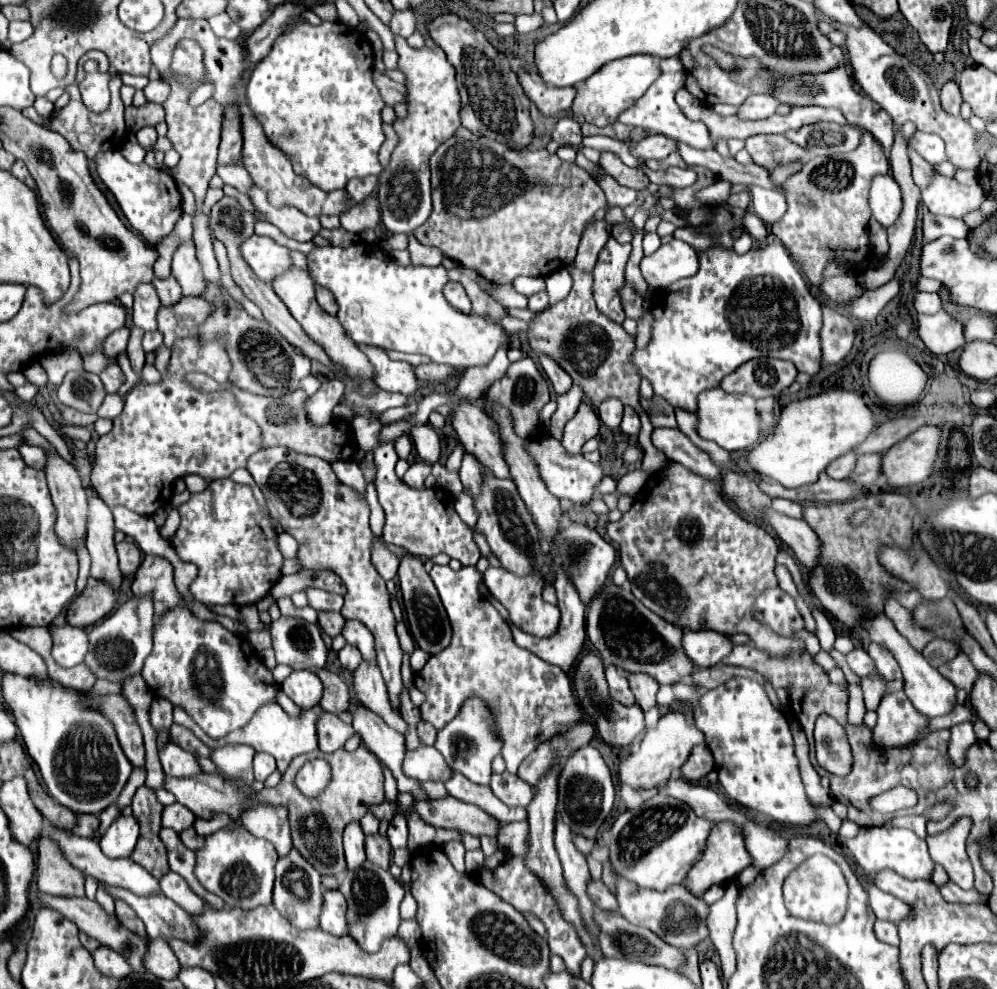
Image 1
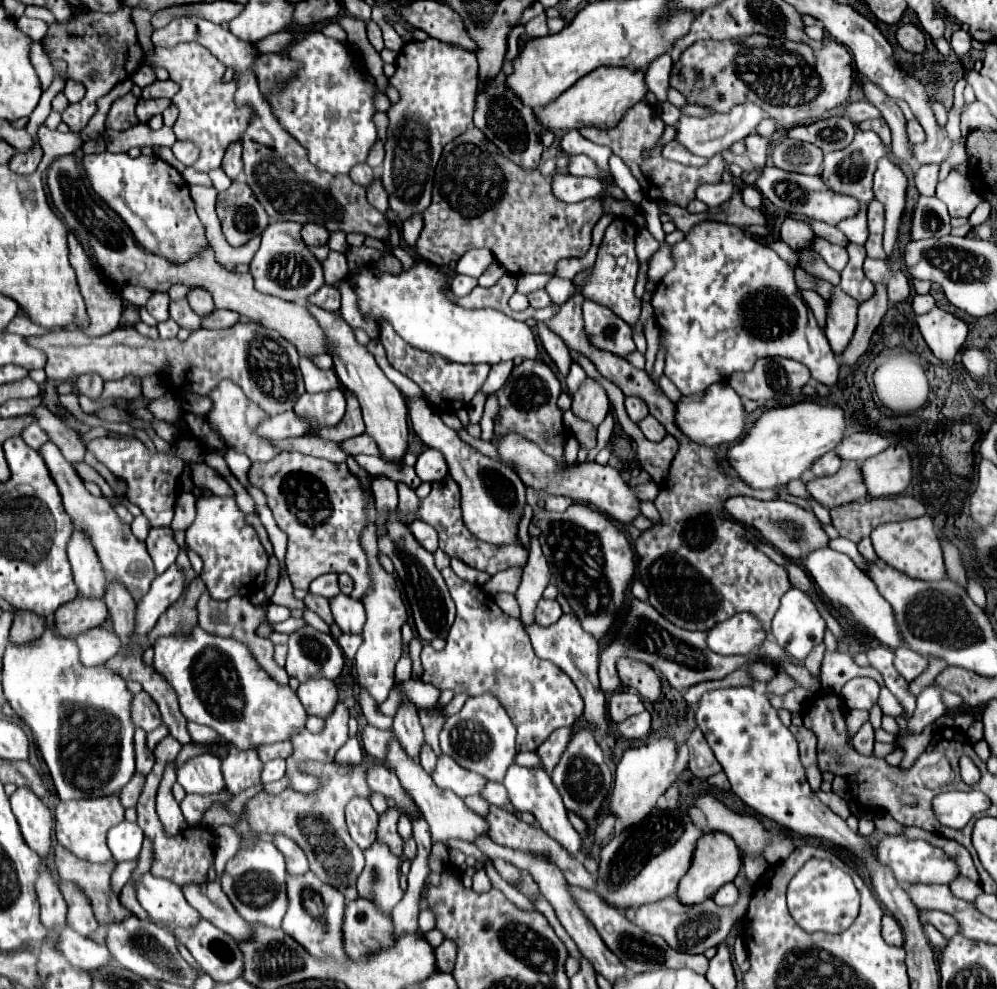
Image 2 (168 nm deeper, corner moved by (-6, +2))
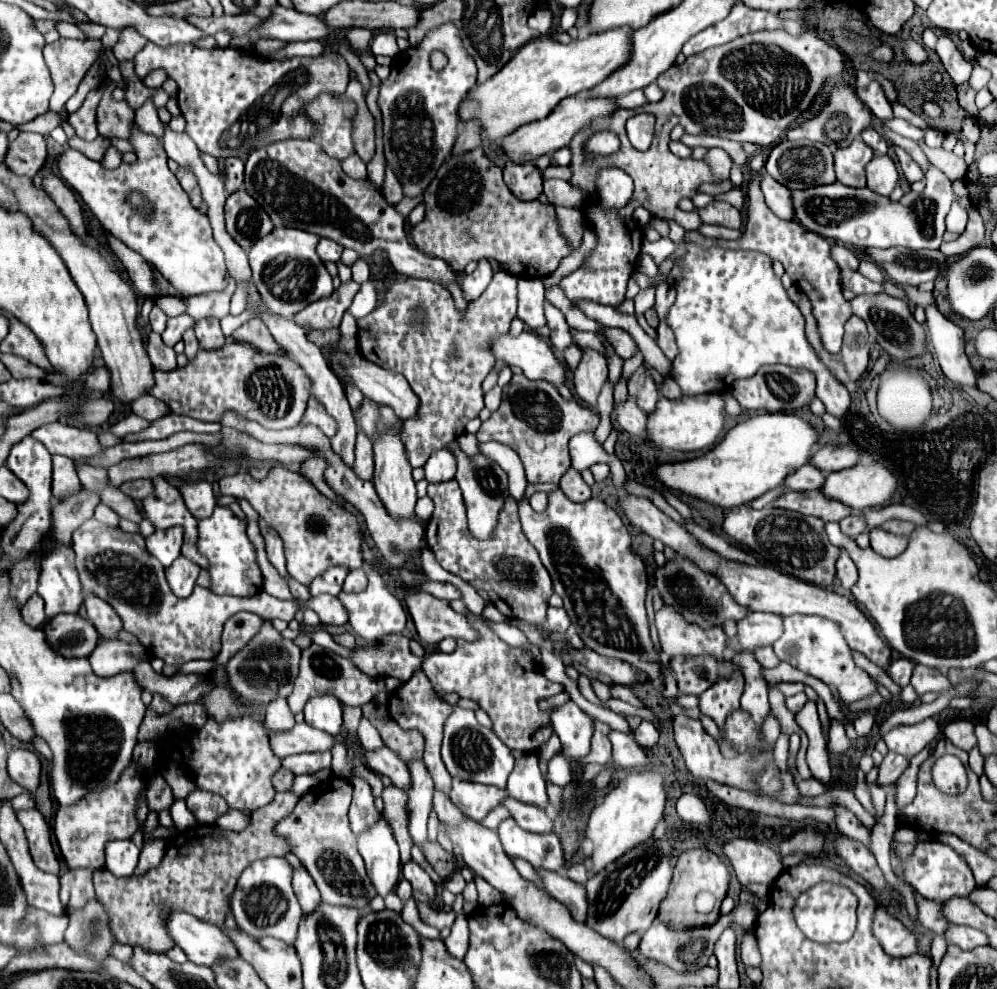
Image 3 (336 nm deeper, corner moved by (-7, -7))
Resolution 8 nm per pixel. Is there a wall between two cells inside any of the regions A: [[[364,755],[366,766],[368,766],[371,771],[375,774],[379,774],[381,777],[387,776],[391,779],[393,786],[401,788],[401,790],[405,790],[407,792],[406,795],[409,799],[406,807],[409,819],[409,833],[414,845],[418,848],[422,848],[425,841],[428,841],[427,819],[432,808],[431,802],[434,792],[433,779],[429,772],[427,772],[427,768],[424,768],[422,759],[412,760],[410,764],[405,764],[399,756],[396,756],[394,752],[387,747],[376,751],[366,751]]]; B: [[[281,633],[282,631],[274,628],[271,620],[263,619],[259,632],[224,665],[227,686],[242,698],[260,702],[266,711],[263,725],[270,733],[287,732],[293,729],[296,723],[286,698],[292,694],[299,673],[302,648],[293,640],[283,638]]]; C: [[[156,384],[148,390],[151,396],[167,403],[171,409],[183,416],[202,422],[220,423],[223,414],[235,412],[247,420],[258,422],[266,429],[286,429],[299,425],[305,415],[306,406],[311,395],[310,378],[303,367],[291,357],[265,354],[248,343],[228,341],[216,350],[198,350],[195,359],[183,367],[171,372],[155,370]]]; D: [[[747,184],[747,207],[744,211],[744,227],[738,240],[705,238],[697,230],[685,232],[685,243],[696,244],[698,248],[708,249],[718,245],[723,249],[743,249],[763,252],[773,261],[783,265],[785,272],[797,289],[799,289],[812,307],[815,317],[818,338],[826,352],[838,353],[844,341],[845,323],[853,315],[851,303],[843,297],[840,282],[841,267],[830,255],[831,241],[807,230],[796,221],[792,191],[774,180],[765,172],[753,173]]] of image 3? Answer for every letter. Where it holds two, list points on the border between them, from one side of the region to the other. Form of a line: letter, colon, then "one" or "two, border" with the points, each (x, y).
A: two, border (408, 764), (411, 784), (405, 790)
B: two, border (285, 698), (278, 696), (261, 706)
C: one
D: two, border (763, 172), (760, 190), (763, 194), (764, 202), (774, 213), (783, 219), (795, 220)

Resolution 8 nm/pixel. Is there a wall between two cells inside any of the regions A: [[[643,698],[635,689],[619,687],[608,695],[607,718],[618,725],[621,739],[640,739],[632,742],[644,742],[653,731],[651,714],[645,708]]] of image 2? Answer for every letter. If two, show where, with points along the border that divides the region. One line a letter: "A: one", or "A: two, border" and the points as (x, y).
A: two, border (645, 709), (628, 716), (617, 724)

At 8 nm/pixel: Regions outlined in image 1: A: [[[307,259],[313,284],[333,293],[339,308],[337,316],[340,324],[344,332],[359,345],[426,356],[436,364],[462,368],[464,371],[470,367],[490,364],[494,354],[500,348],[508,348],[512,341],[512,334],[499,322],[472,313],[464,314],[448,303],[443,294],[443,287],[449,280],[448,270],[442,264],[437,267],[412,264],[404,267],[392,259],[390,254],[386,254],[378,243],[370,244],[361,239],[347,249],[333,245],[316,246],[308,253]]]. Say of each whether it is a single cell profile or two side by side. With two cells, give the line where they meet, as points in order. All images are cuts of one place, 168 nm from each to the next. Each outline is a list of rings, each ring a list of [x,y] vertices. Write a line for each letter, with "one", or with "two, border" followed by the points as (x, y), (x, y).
A: one

